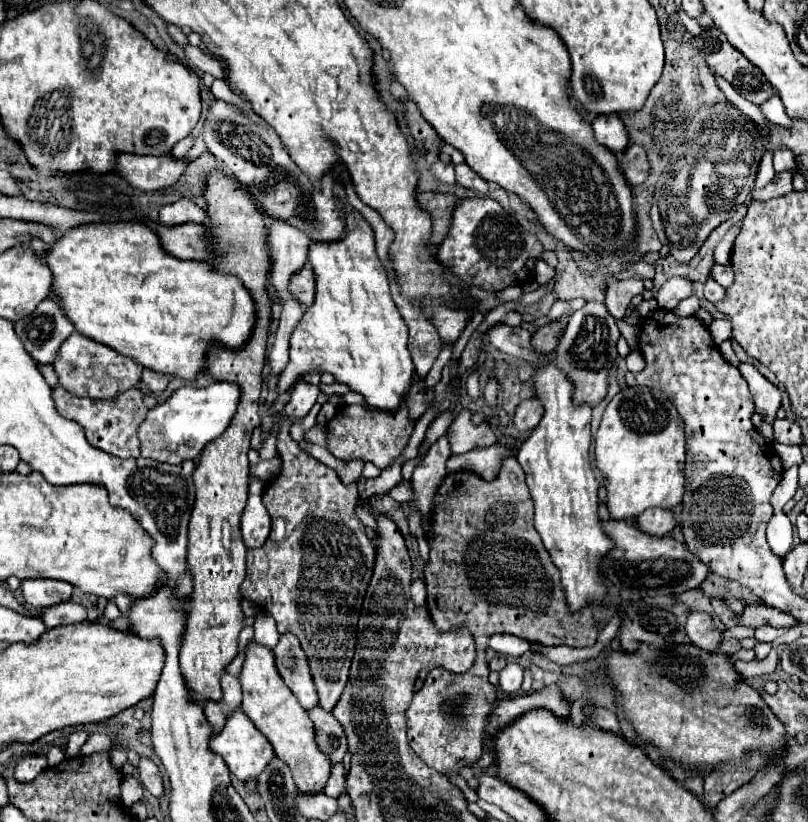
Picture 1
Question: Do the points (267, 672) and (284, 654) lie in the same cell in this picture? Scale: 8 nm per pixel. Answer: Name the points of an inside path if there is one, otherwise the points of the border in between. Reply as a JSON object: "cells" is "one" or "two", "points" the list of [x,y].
{"cells":"two","points":[[273,649],[275,664],[279,674],[281,674],[285,684],[291,689],[291,692],[297,697],[299,704],[307,709]]}

